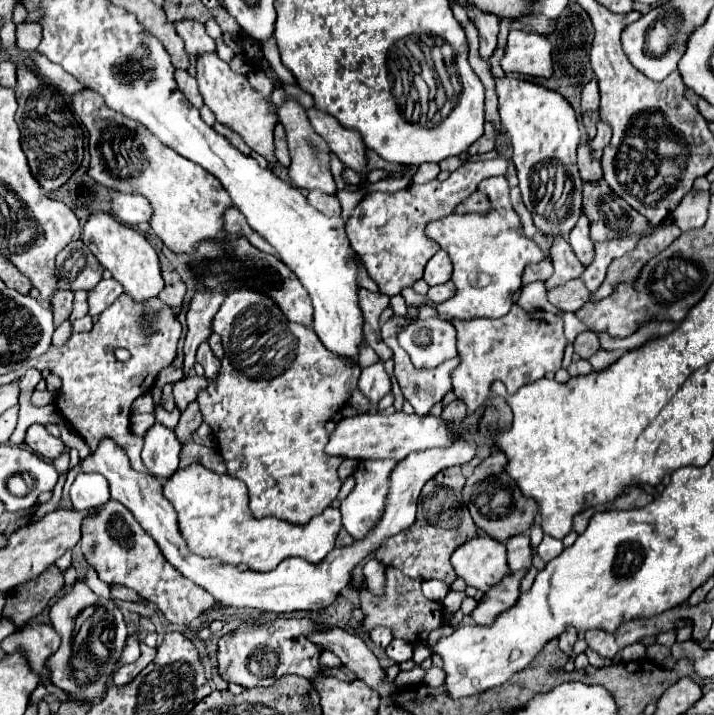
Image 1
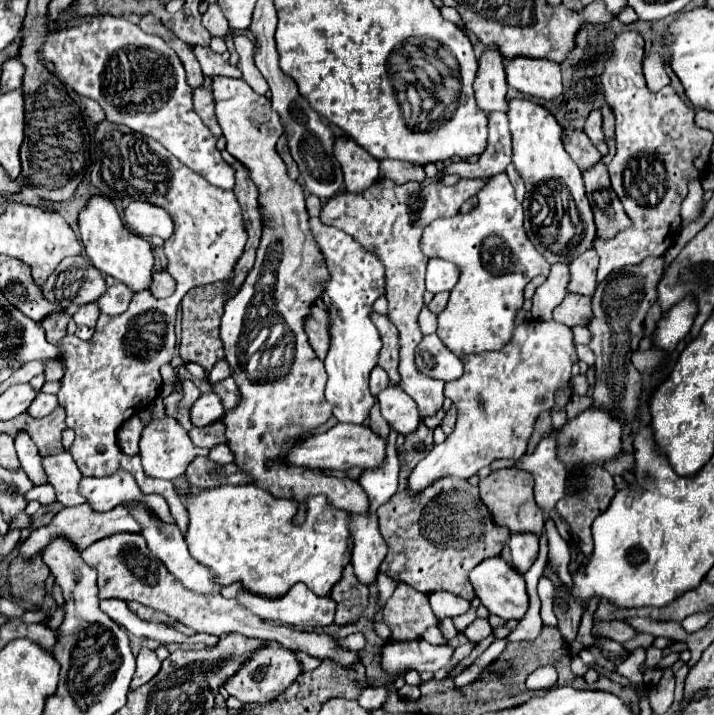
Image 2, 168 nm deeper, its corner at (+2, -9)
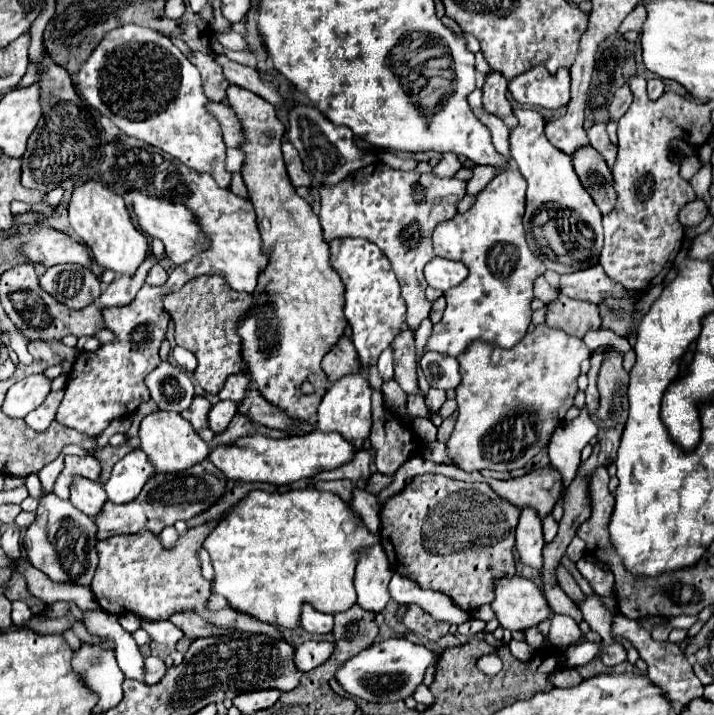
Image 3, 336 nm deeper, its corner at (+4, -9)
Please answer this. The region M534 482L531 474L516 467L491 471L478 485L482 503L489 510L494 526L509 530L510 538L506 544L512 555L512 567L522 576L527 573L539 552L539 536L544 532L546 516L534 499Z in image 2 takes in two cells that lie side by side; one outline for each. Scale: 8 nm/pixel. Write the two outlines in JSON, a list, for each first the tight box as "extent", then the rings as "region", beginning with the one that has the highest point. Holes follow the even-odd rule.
[{"extent":[478,467,546,536],"region":[[[509,467],[491,471],[478,485],[478,493],[482,503],[489,510],[494,526],[509,530],[510,535],[515,533],[532,533],[541,536],[544,532],[546,516],[543,514],[534,499],[534,482],[531,474],[516,467]]]},{"extent":[506,533,539,576],"region":[[[515,533],[506,542],[512,555],[512,567],[522,576],[527,573],[539,552],[539,536],[532,533]]]}]

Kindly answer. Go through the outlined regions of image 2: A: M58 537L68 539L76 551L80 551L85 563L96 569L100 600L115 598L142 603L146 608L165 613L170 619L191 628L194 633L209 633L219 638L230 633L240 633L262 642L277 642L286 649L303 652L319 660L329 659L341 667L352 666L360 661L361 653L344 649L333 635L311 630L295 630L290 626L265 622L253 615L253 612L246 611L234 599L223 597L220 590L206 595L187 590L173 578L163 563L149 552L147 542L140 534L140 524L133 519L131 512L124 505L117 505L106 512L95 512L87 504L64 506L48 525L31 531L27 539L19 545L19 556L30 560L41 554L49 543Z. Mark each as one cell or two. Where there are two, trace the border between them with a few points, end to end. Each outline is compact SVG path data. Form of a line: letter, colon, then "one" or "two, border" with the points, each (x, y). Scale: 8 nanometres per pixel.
A: two, border (139, 533), (119, 531), (109, 534), (91, 542), (80, 551)

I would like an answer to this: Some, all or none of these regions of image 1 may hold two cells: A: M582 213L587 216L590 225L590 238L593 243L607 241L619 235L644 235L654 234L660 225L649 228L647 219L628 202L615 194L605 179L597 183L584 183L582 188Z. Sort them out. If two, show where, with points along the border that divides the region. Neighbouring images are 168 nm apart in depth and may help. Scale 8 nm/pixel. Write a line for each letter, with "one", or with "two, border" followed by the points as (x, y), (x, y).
A: one

